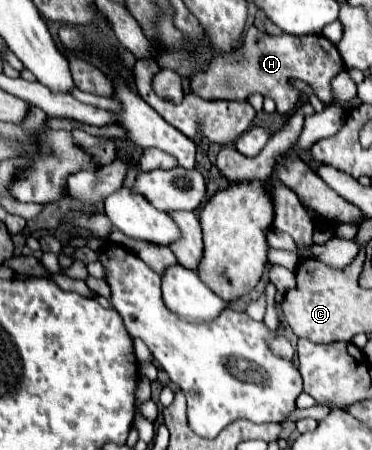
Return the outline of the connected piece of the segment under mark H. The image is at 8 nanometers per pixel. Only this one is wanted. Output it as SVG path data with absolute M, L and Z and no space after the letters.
M250 26L244 34L242 46L230 53L216 52L216 58L208 64L208 68L190 78L190 88L204 100L248 100L248 96L260 92L262 96L270 96L276 102L276 110L280 114L288 114L296 108L300 98L300 92L288 84L290 78L300 78L314 84L318 98L324 104L330 104L330 80L342 70L344 62L338 54L338 48L324 36L271 36L256 26Z

